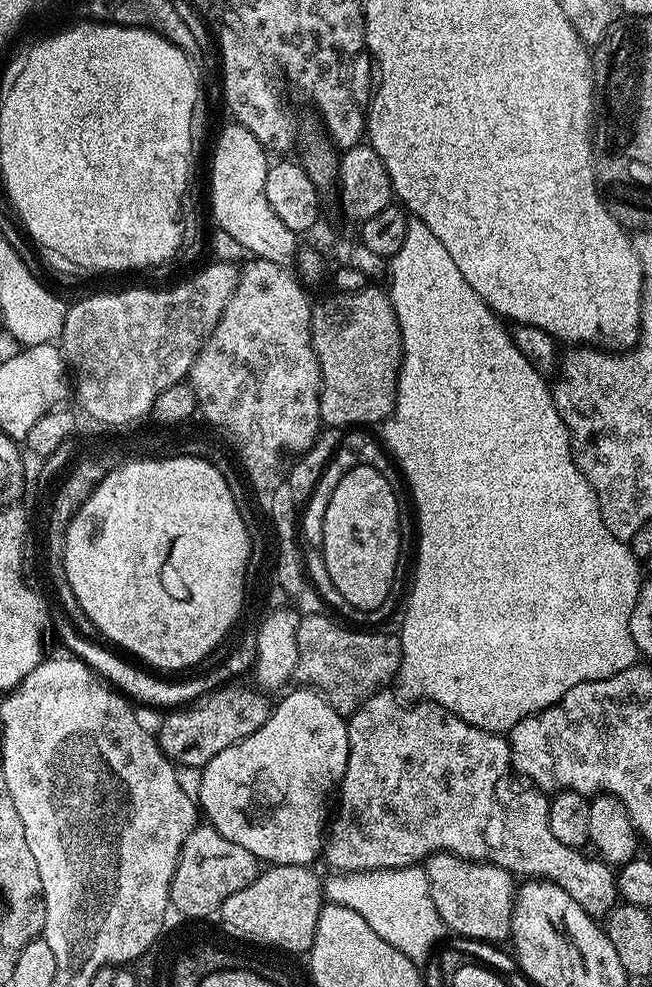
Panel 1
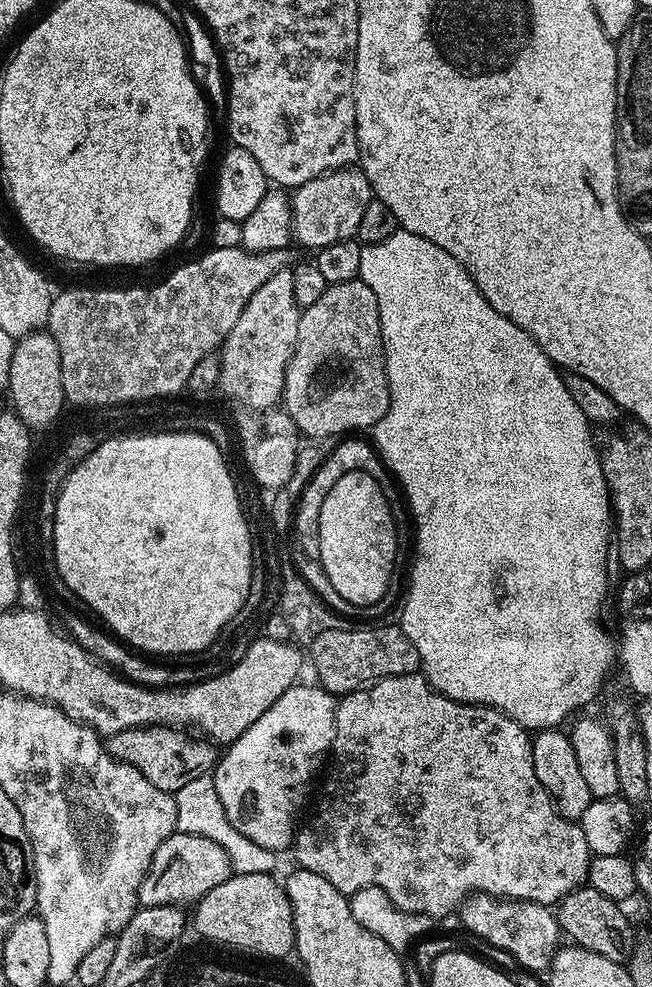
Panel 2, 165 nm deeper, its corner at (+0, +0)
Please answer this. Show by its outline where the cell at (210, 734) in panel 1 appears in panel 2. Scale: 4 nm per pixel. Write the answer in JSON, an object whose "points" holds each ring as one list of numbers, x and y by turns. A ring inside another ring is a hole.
{"points":[[153,726,151,728,131,728,107,737,108,753,123,764,134,766,158,790,175,794,194,778,209,775,218,763,218,752,207,739,191,740,187,731,172,726]]}

